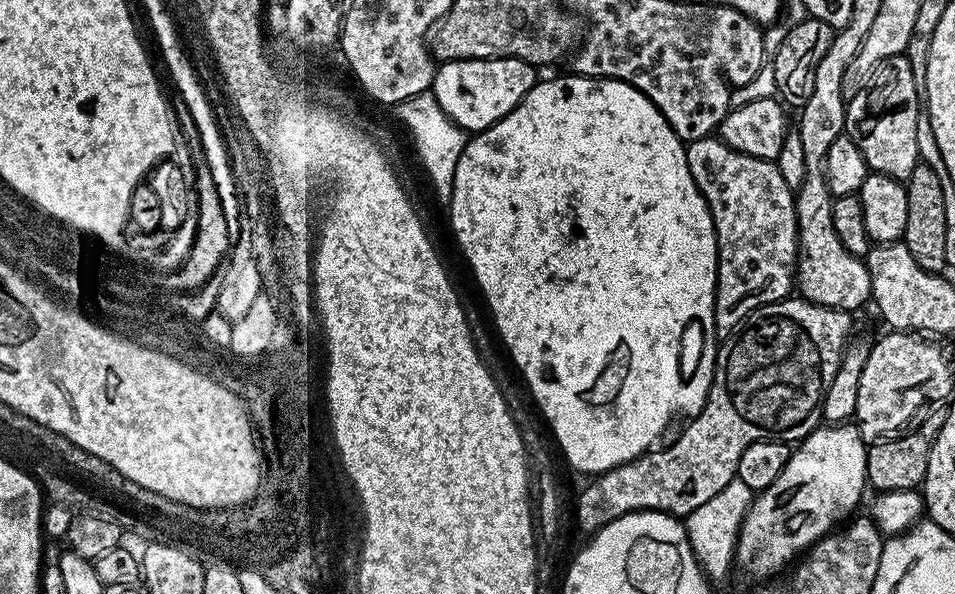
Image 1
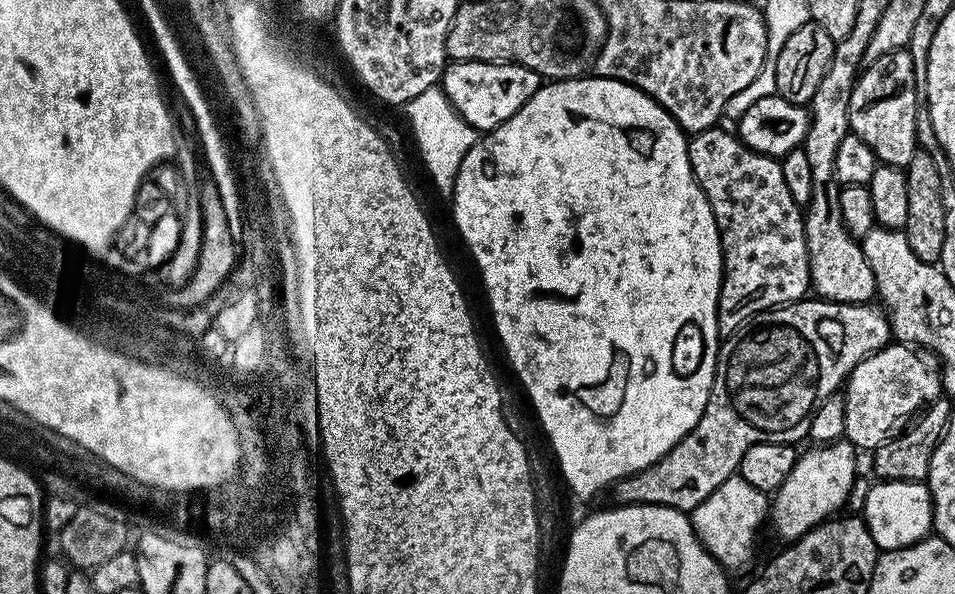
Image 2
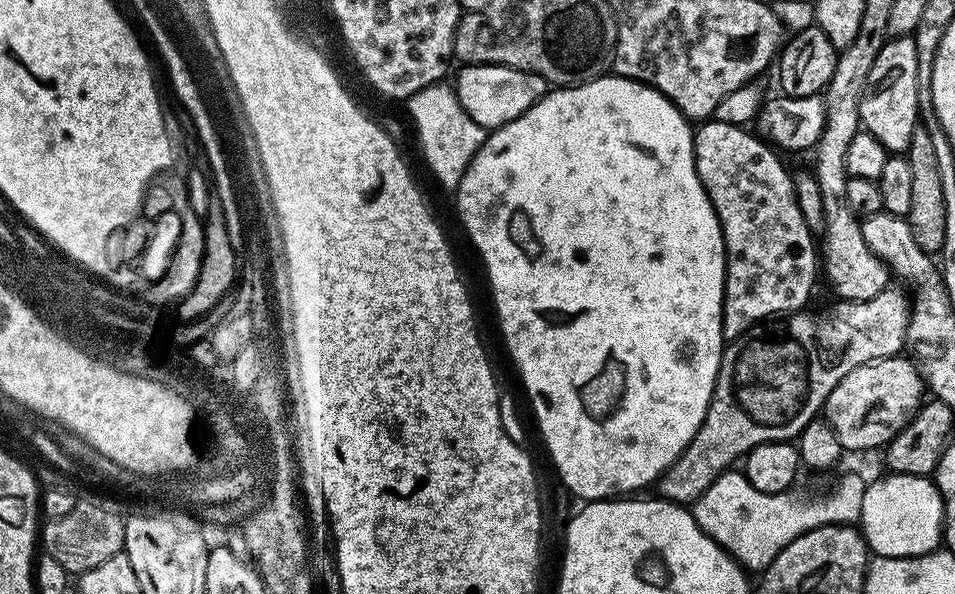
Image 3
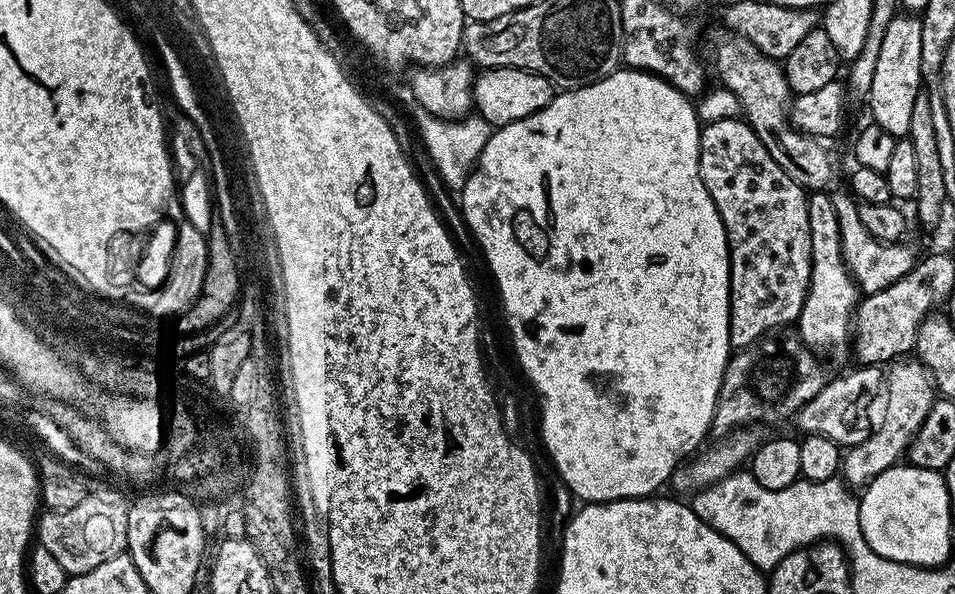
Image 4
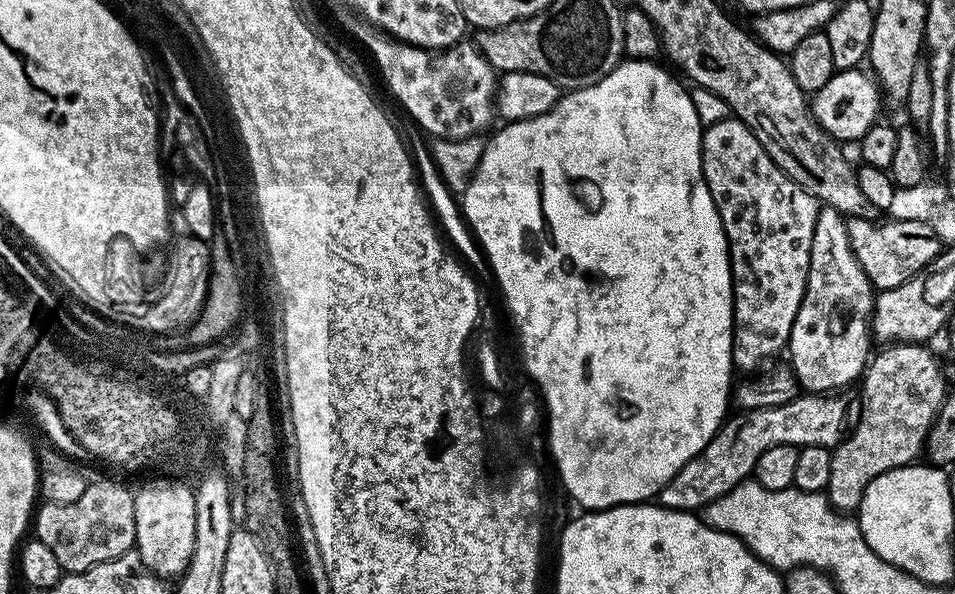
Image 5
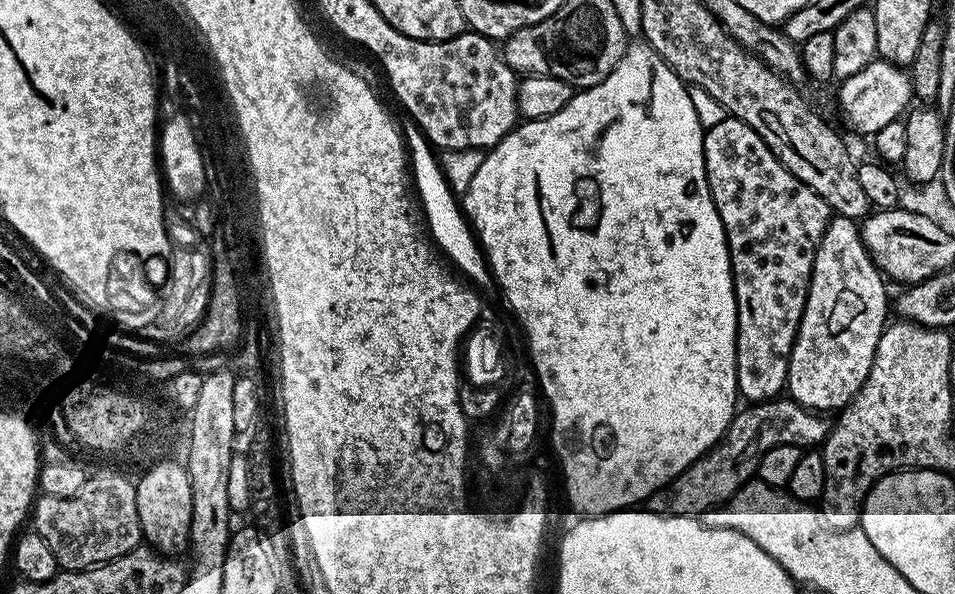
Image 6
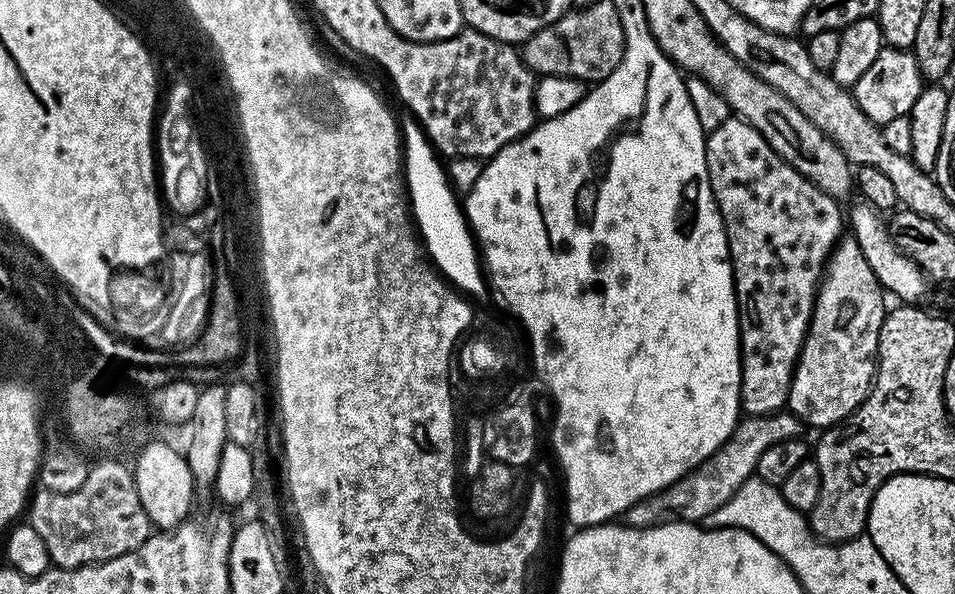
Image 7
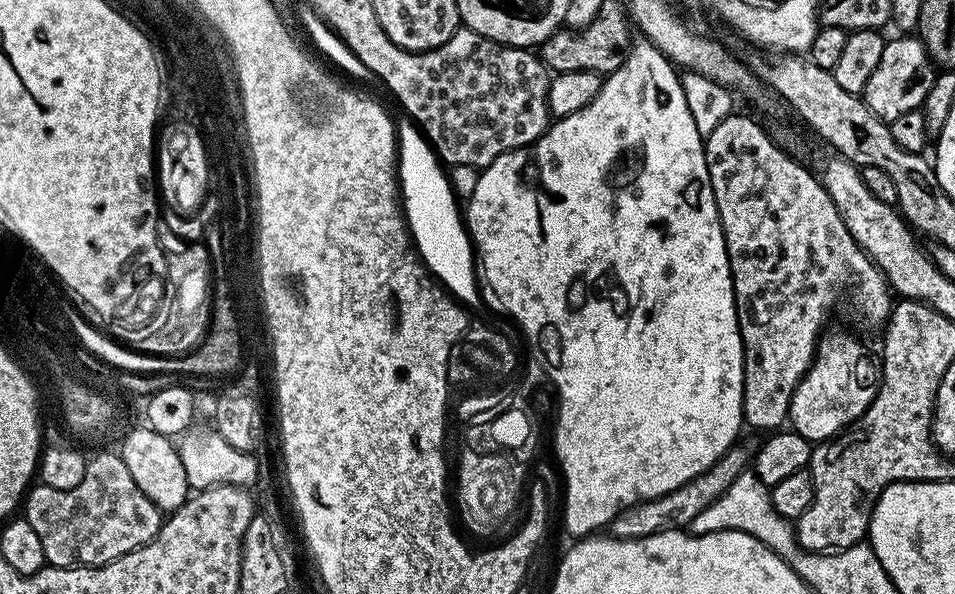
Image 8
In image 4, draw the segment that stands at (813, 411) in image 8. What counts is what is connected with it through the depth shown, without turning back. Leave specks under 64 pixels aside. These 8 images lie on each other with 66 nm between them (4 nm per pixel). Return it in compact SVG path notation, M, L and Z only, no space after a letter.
M812 190L808 192L808 213L810 214L810 254L812 269L808 293L800 311L798 321L799 339L817 354L840 352L849 347L854 332L854 313L858 303L858 289L852 275L844 265L842 242L838 234L838 214L834 211L832 192Z

